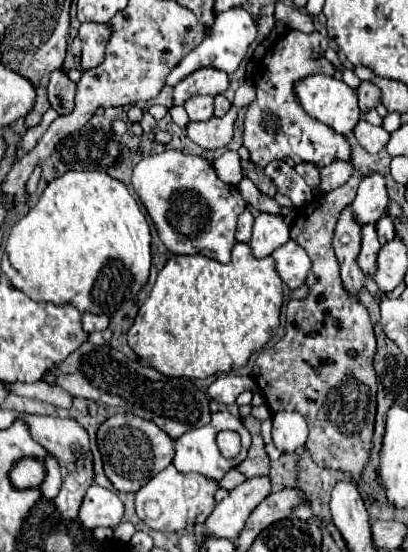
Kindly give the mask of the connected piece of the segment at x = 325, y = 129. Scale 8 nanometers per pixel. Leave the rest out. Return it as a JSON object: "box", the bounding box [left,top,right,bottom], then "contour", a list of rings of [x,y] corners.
{"box":[244,31,350,167],"contour":[[[288,31],[262,59],[262,75],[254,81],[256,85],[256,101],[248,105],[246,121],[244,121],[244,147],[250,151],[252,163],[266,167],[270,161],[290,157],[294,163],[314,163],[316,167],[330,165],[332,161],[350,161],[350,145],[328,125],[312,119],[296,99],[294,87],[298,81],[322,73],[332,77],[334,69],[326,61],[324,51],[328,47],[328,39],[318,31],[302,33]]]}

